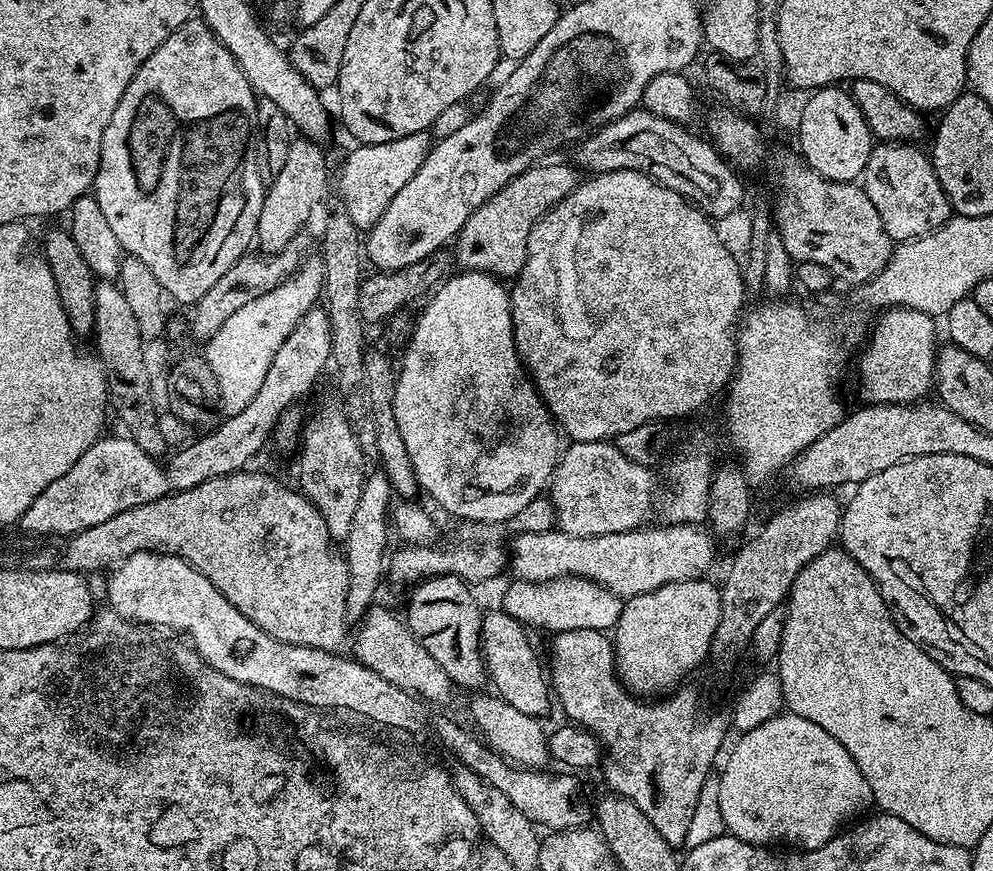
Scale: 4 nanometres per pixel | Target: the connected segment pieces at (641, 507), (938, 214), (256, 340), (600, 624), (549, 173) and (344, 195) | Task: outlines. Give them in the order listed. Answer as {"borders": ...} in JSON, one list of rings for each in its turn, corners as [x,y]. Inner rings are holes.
{"borders":[[[[602,440],[569,443],[556,461],[556,470],[550,481],[550,499],[556,511],[556,528],[578,538],[639,529],[647,521],[644,519],[651,514],[652,503],[656,500],[656,480],[652,474],[652,468],[630,462],[630,458],[616,449],[615,443]]],[[[876,142],[872,145],[872,153],[868,165],[864,168],[862,187],[864,193],[874,202],[874,210],[878,210],[878,218],[882,218],[882,226],[886,226],[886,234],[893,242],[917,240],[934,230],[938,230],[954,213],[952,204],[942,190],[942,182],[938,182],[938,174],[934,174],[929,153],[924,152],[912,142]]],[[[305,259],[300,267],[274,290],[254,298],[254,302],[246,302],[242,310],[234,310],[220,329],[207,341],[206,359],[218,378],[220,403],[228,416],[238,414],[238,410],[246,410],[258,394],[266,370],[270,370],[270,362],[274,362],[274,354],[278,354],[278,346],[290,338],[294,326],[311,308],[317,307],[324,291],[324,267],[319,259]]],[[[562,576],[559,580],[544,580],[540,584],[521,579],[512,583],[516,584],[509,586],[502,601],[504,612],[529,629],[545,628],[548,634],[566,630],[608,632],[615,629],[624,609],[624,600],[621,597],[583,576]]],[[[548,163],[527,168],[506,186],[502,186],[494,198],[470,214],[466,226],[462,226],[460,235],[454,241],[454,260],[461,269],[486,272],[497,278],[515,278],[520,275],[528,256],[530,230],[548,213],[548,209],[573,192],[578,183],[578,175],[570,165]]],[[[428,132],[406,134],[406,138],[398,138],[394,142],[381,144],[360,144],[344,160],[340,168],[340,177],[335,177],[334,188],[340,191],[339,202],[348,213],[353,224],[359,230],[367,230],[375,226],[378,218],[386,214],[386,206],[394,202],[394,194],[418,174],[418,166],[427,158],[434,143]]]]}

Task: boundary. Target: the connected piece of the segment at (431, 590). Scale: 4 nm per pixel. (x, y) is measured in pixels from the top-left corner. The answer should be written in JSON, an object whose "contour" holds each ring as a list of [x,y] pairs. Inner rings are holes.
{"contour":[[[431,576],[428,580],[421,580],[411,589],[406,623],[430,658],[446,670],[457,689],[480,690],[486,684],[484,652],[480,648],[482,607],[471,591],[475,592],[457,576]]]}

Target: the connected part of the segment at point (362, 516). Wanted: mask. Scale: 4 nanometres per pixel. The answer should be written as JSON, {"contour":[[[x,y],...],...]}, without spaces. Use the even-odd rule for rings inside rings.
{"contour":[[[382,470],[369,471],[362,486],[357,510],[354,511],[353,522],[350,523],[350,532],[342,541],[342,555],[348,562],[346,610],[349,621],[359,621],[364,613],[373,607],[375,600],[372,599],[375,598],[376,591],[380,588],[380,576],[382,580],[385,575],[386,553],[389,551],[390,505],[393,500],[394,493],[386,474]],[[384,551],[386,551],[385,556]]]}

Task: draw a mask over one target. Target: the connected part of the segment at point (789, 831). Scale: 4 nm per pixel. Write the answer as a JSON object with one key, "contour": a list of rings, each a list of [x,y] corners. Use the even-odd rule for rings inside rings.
{"contour":[[[785,711],[739,738],[741,740],[733,746],[720,772],[720,789],[716,792],[720,820],[728,827],[725,828],[727,835],[736,836],[747,844],[795,846],[809,852],[826,846],[826,842],[833,840],[845,825],[867,813],[868,807],[873,807],[872,791],[870,782],[866,782],[866,774],[862,774],[862,770],[858,770],[858,762],[850,758],[850,750],[846,750],[838,738],[826,734],[818,722],[810,722]]]}

